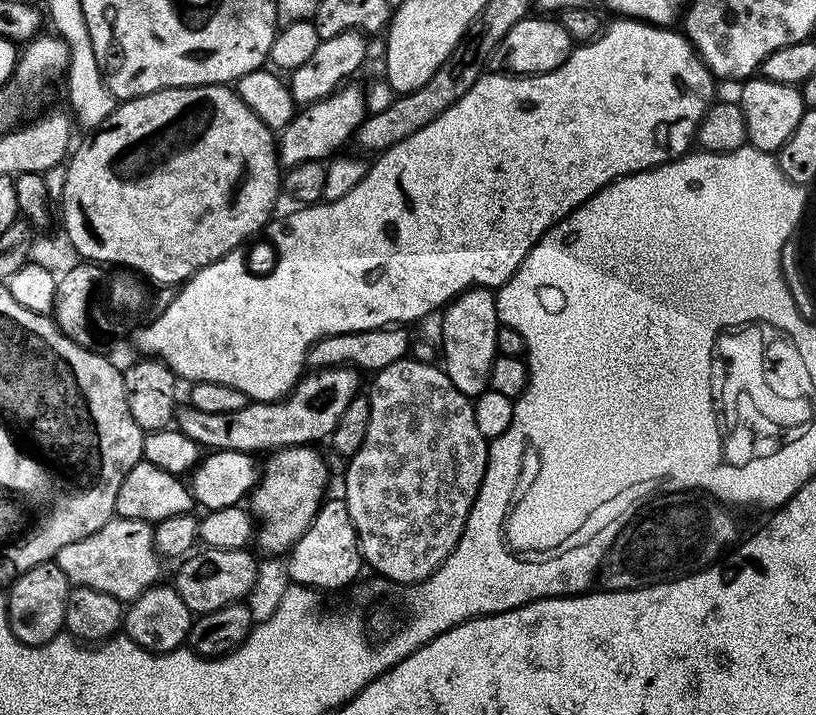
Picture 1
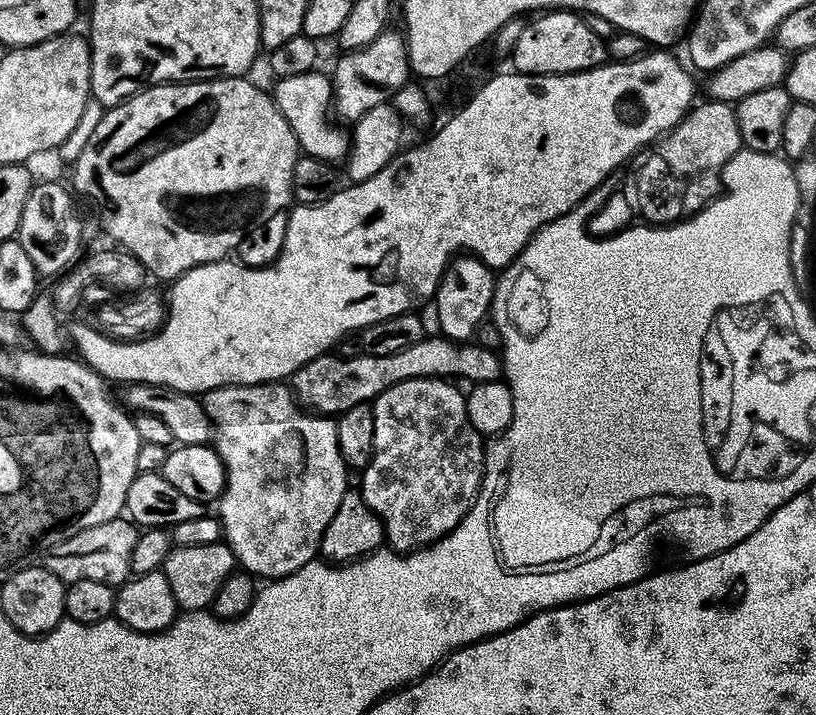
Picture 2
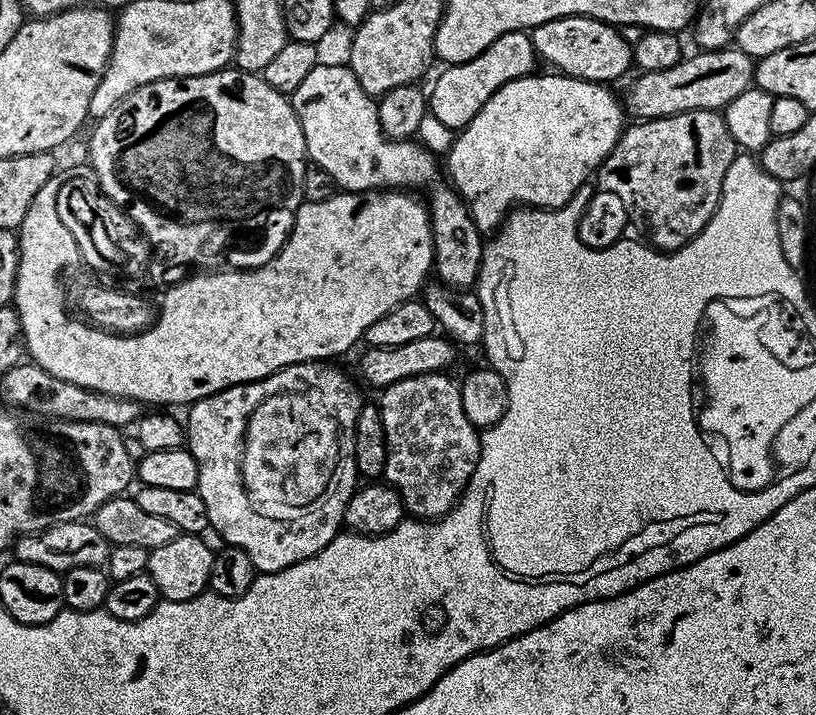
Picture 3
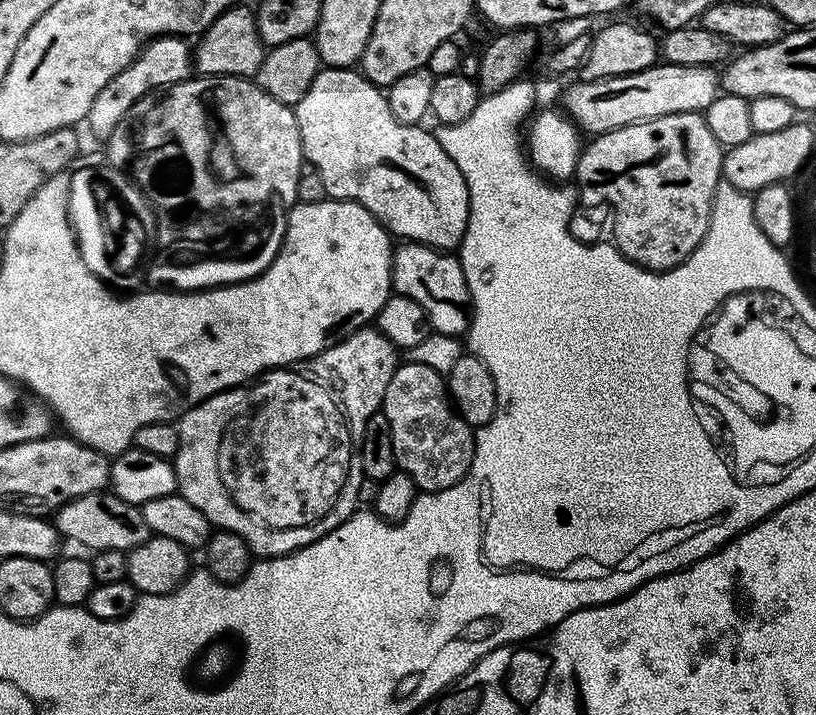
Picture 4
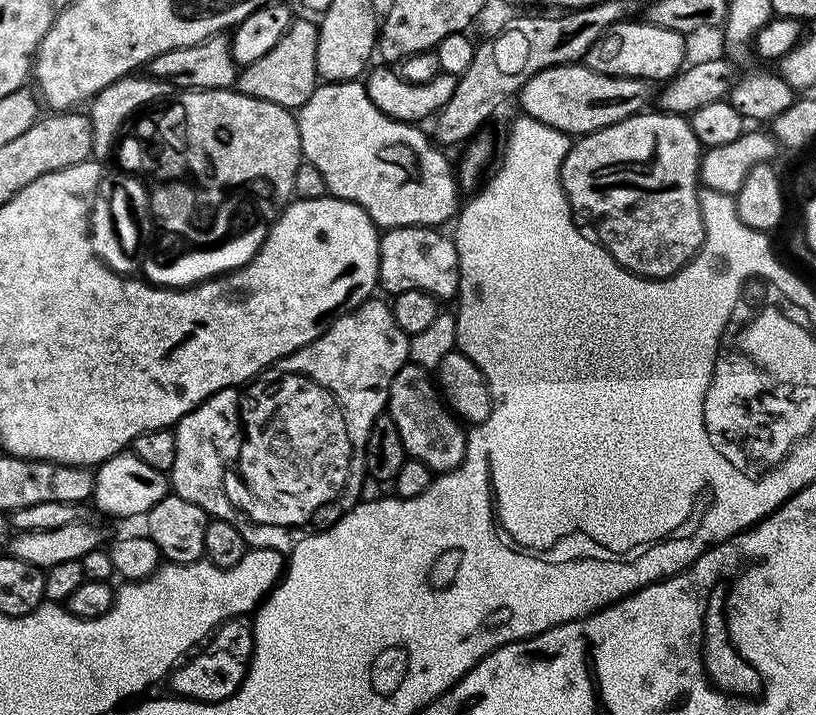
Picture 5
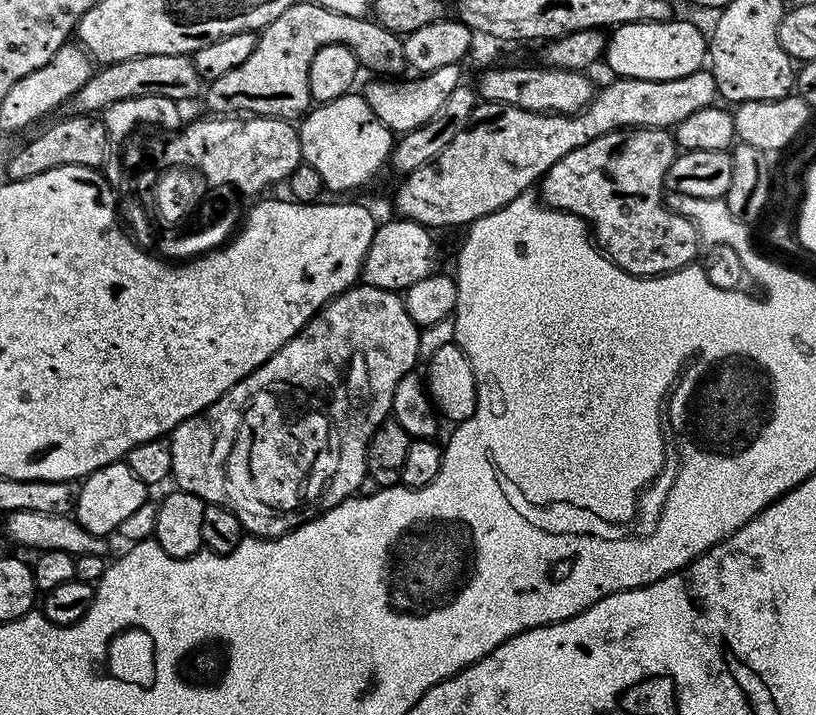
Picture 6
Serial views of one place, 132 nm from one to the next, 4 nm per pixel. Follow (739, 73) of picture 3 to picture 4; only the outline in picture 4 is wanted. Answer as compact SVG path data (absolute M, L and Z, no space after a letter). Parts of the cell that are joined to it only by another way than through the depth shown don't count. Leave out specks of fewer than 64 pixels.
M657 62L634 74L601 80L581 79L580 84L572 84L565 90L562 108L577 128L588 134L599 134L643 120L662 118L666 114L703 113L710 102L721 95L720 77L721 73L715 67Z

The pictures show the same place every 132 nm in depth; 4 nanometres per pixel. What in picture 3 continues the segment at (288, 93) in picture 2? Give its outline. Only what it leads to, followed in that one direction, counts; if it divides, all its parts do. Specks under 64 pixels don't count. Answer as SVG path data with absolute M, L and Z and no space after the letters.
M317 62L314 70L306 74L298 90L290 94L292 109L302 126L302 134L308 151L307 159L315 167L326 170L330 178L346 192L370 192L373 190L416 190L435 182L442 176L442 168L436 165L437 157L423 144L412 140L389 140L378 122L377 101L354 78L352 69L340 64Z

